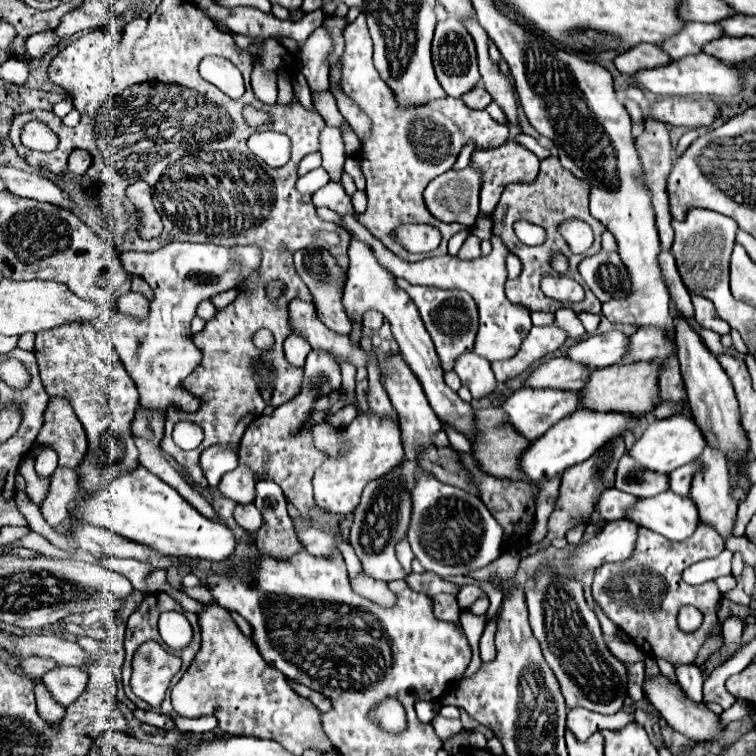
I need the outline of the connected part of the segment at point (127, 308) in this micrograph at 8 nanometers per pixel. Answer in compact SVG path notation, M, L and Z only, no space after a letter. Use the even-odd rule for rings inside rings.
M127 292L117 300L117 310L123 314L143 318L149 312L149 300L139 292Z

